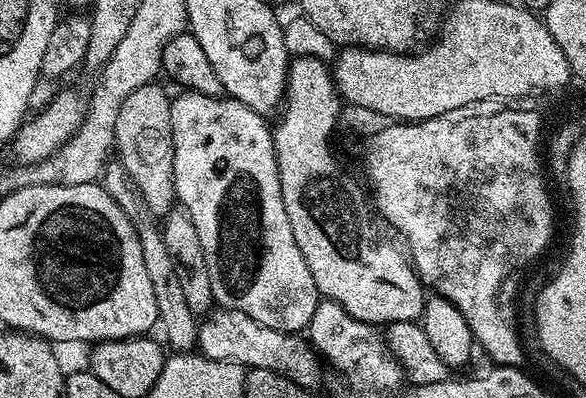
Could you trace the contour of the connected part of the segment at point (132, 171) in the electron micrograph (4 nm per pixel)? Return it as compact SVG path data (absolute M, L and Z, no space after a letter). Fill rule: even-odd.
M147 82L142 88L130 92L118 112L118 124L114 124L115 157L122 164L126 176L142 196L146 208L153 218L163 219L177 201L174 184L174 136L170 124L172 99L164 91L163 85Z

